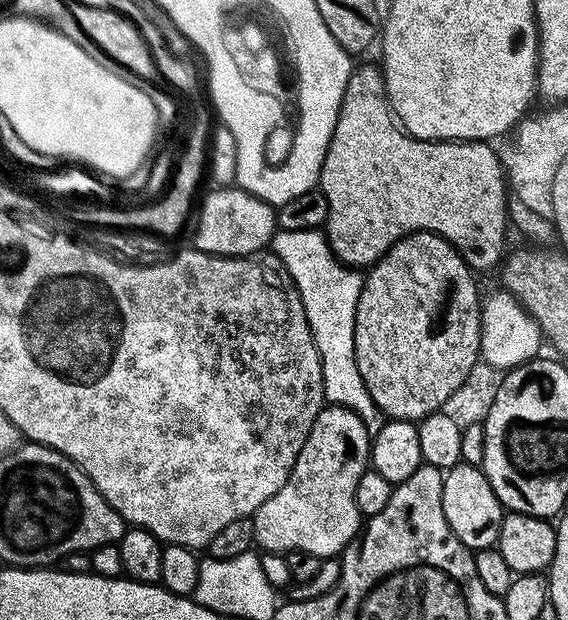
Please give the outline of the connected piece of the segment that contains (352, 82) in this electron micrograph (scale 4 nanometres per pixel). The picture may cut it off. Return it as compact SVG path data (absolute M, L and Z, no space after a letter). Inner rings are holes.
M364 64L361 68L353 67L348 74L346 90L349 94L355 94L355 92L378 92L380 96L360 96L357 100L352 100L353 97L351 95L346 95L342 98L342 106L338 110L338 122L334 126L334 134L330 138L330 146L326 150L326 158L322 162L318 187L322 194L326 194L326 206L328 207L326 235L328 244L332 248L332 253L344 264L347 264L349 268L364 270L382 259L386 254L386 250L390 250L390 246L394 246L394 242L398 242L404 236L409 236L411 232L433 232L449 240L460 251L461 258L467 262L469 268L473 270L492 268L494 266L496 268L506 256L504 235L510 232L510 223L505 212L505 165L502 163L500 156L496 157L496 152L492 149L493 145L478 140L419 140L405 132L400 127L392 111L392 105L388 103L387 95L380 94L384 92L384 74L377 65L376 68L372 64Z

